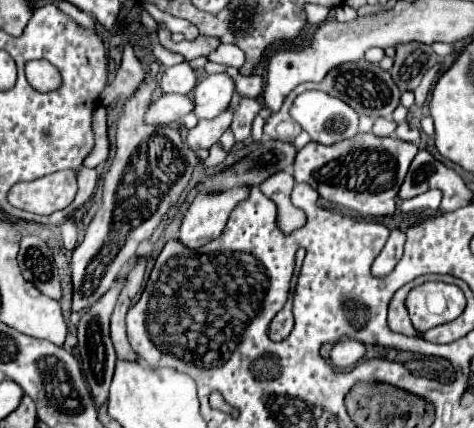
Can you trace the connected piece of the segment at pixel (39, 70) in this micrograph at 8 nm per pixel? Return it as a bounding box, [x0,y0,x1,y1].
[26,61,60,91]

